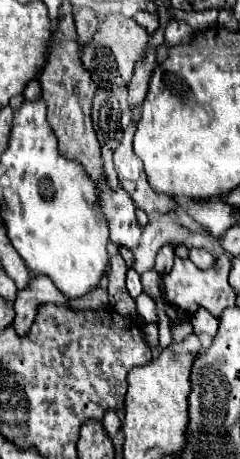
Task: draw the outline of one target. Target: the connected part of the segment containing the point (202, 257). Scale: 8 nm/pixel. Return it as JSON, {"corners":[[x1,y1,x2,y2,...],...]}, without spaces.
{"corners":[[190,248,188,252,188,258,198,266,198,268,210,268,210,264,214,264,214,256,206,250,200,250,200,248]]}

